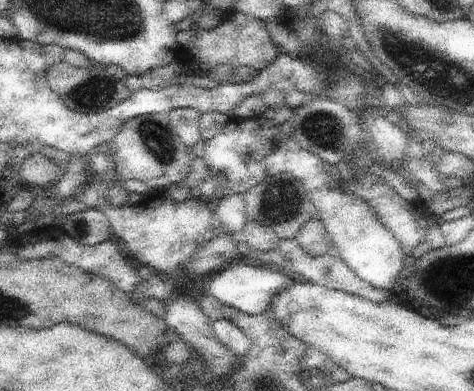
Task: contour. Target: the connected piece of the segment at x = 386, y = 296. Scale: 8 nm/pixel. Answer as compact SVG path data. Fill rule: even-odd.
M285 239L281 247L281 251L284 253L288 262L291 262L291 271L300 274L306 281L315 282L322 286L327 286L331 289L342 289L343 291L360 295L361 297L376 301L382 304L383 302L395 299L394 295L388 292L386 289L379 289L372 286L369 282L362 280L341 258L336 250L336 247L332 246L330 250L319 257L311 257L309 254L303 251L298 239Z

